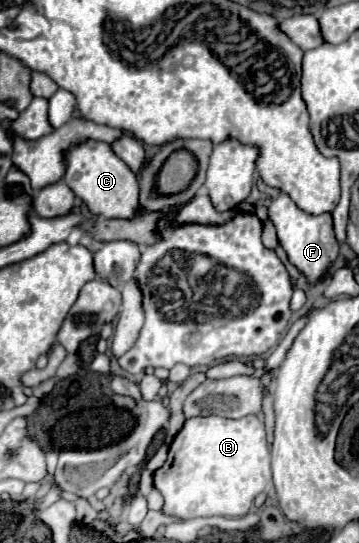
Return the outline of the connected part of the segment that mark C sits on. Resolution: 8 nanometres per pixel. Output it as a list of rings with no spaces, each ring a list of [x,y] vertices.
[[[83,142],[79,146],[73,146],[65,154],[67,160],[67,172],[63,176],[63,182],[75,192],[79,200],[83,200],[93,216],[105,216],[105,218],[123,218],[131,220],[135,216],[145,216],[147,210],[137,210],[141,206],[139,202],[139,182],[137,176],[113,154],[111,146],[105,142]]]

